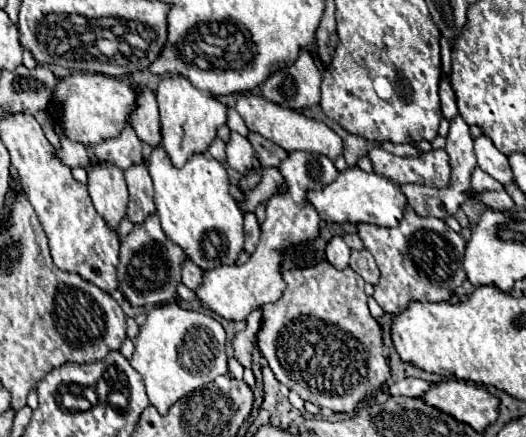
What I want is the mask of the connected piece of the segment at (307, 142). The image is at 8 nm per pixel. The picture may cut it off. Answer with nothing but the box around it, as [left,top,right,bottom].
[235,94,343,160]

